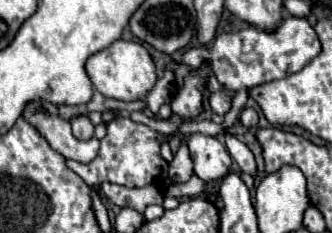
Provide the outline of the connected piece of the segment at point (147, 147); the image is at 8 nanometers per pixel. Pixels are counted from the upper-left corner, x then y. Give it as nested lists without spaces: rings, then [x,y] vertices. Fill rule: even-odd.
[[[116,118],[108,124],[108,134],[100,142],[100,152],[90,164],[80,164],[74,160],[66,160],[66,164],[90,186],[98,186],[102,182],[114,182],[128,188],[146,186],[148,182],[160,182],[166,176],[168,164],[160,156],[160,138],[168,138],[166,134],[154,132],[144,124],[136,124],[130,118]]]

